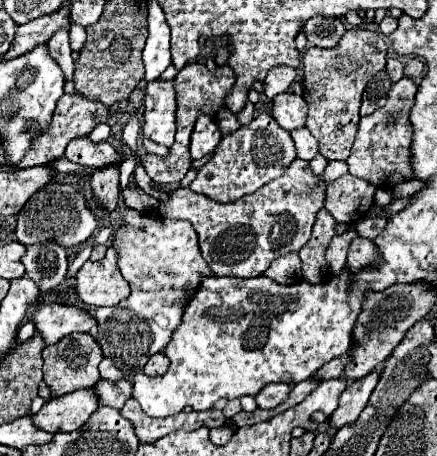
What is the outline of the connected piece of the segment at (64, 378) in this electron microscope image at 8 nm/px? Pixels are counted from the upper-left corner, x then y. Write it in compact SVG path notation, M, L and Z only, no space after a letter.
M77 332L77 334L65 336L63 340L59 340L59 344L45 346L45 350L43 350L43 362L45 362L43 364L43 374L45 374L43 380L53 390L53 396L75 392L81 388L91 388L99 380L97 366L101 360L103 360L101 348L91 334Z

